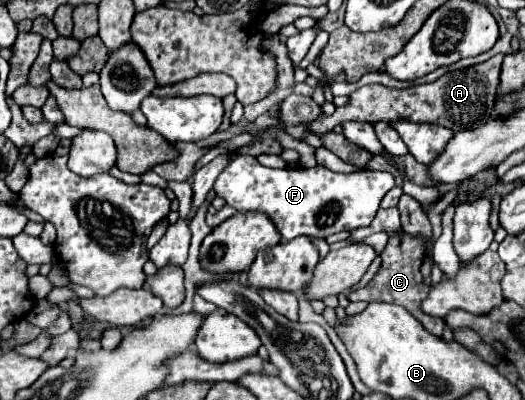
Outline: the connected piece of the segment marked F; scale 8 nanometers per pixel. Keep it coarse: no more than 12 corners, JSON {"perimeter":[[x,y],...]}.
{"perimeter":[[236,157],[214,193],[290,241],[372,223],[394,177]]}

